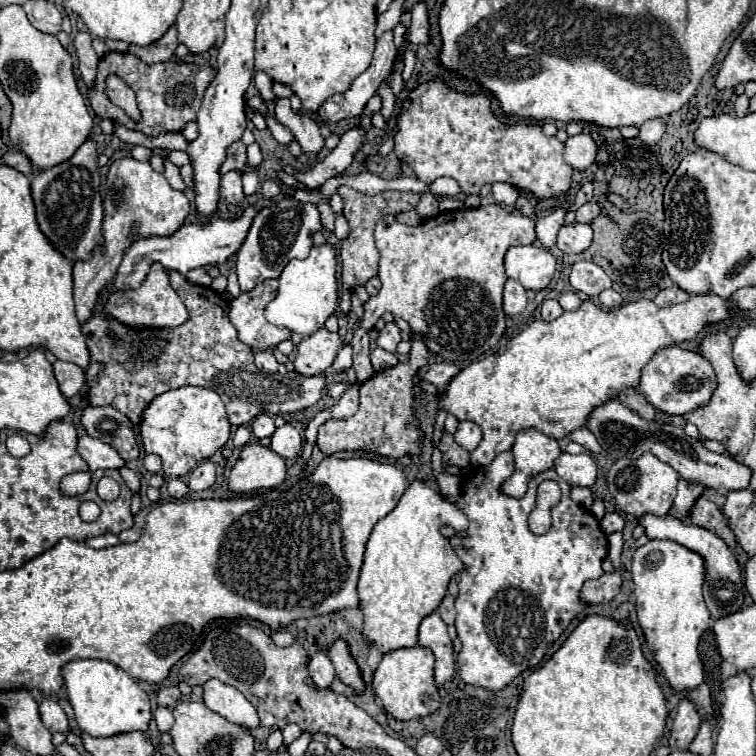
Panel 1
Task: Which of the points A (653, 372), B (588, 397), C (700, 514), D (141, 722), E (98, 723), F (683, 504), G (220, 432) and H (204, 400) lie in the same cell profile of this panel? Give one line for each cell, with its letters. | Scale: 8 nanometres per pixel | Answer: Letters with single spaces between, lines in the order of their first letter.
A
B
C
D E
F
G H

